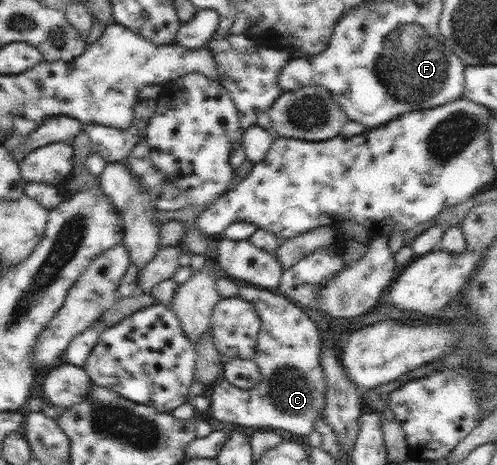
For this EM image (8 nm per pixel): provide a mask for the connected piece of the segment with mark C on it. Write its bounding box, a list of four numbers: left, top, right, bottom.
[207,285,326,437]

